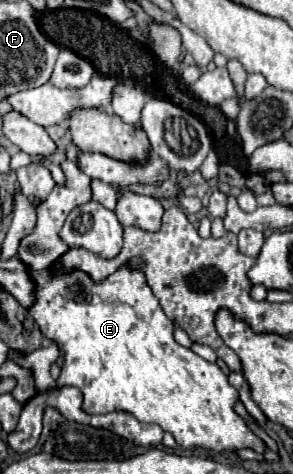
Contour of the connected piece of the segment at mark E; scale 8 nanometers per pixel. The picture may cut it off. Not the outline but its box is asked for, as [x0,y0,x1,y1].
[18,160,268,454]

